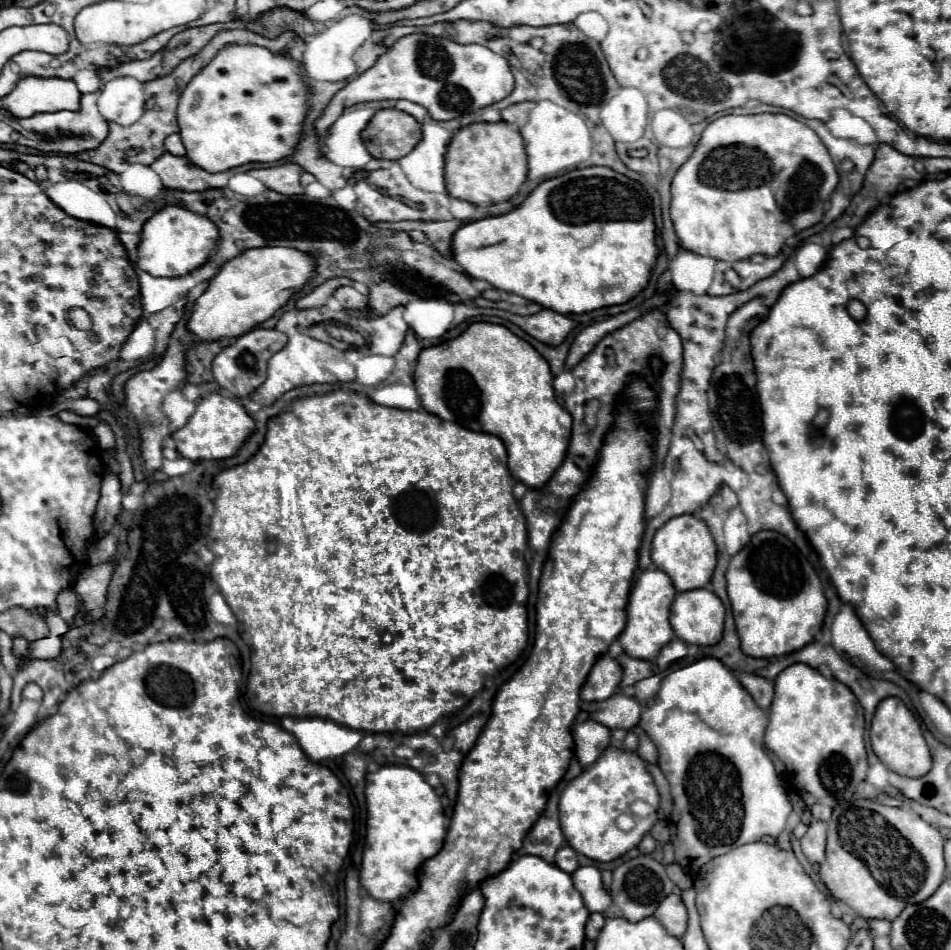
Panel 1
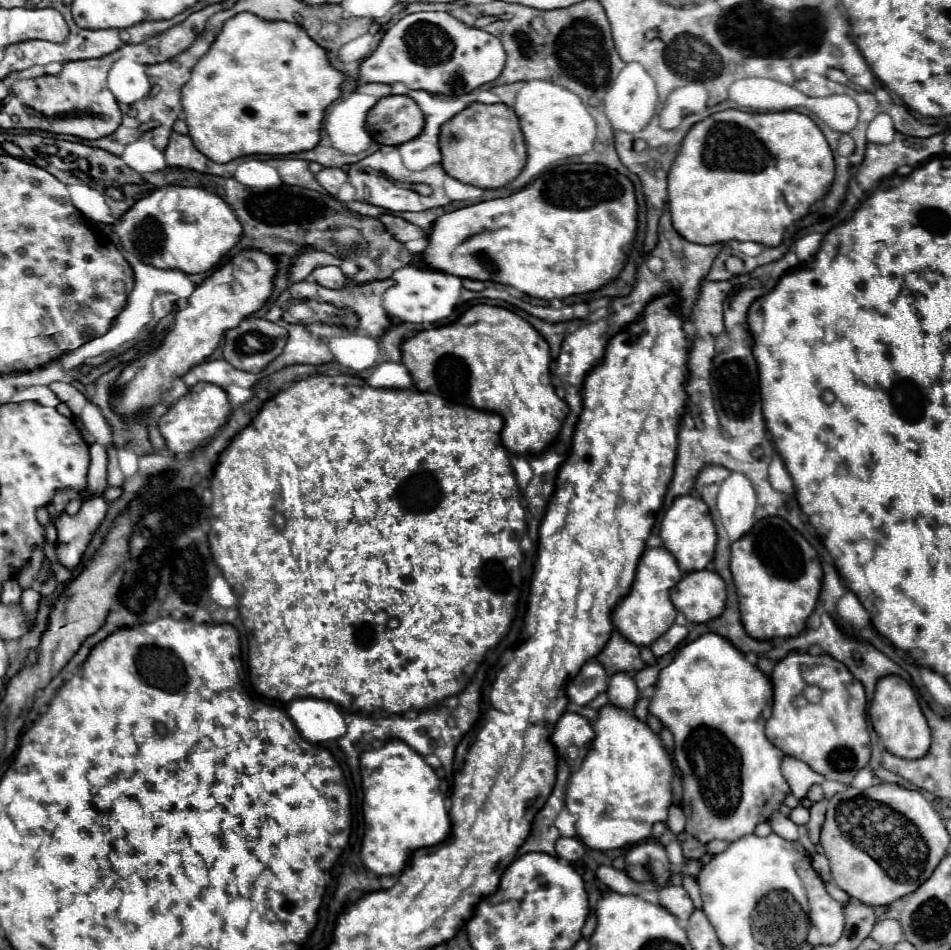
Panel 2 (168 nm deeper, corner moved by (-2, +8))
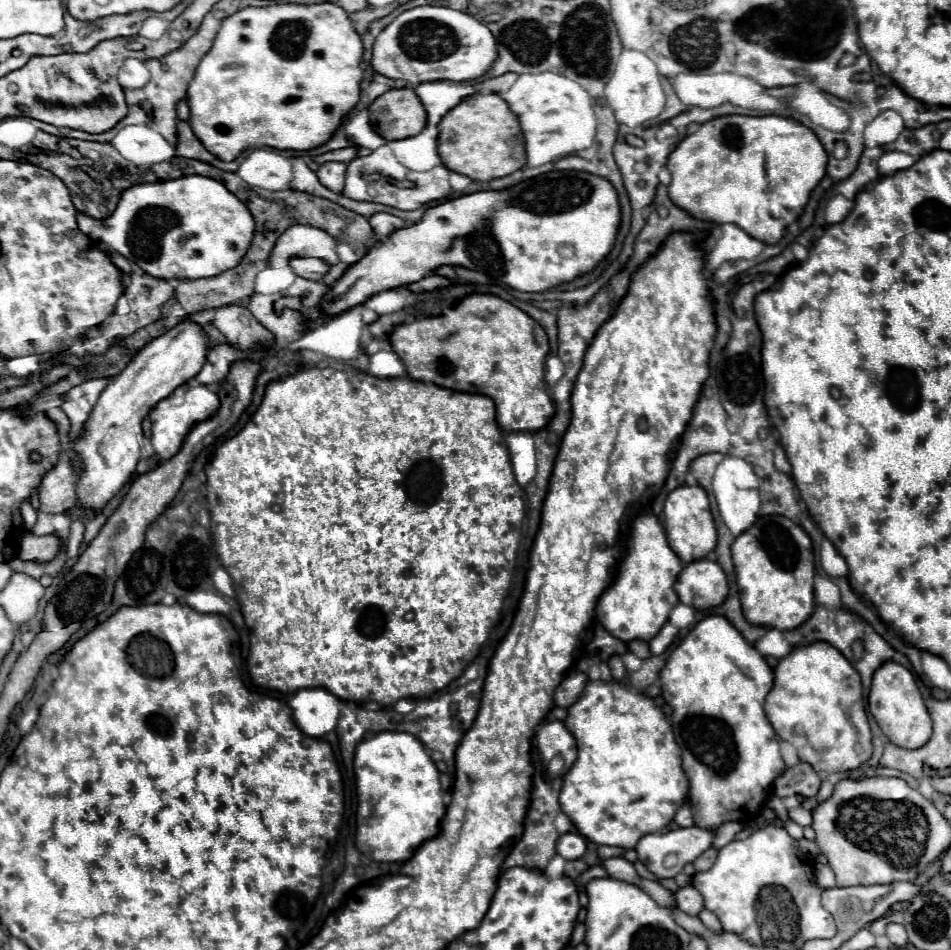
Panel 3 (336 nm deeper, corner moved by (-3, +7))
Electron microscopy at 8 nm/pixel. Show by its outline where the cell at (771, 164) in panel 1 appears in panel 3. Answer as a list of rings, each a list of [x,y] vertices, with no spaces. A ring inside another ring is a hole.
[[[730,114],[730,116],[718,116],[712,118],[704,124],[700,124],[700,128],[694,134],[688,134],[678,146],[676,150],[668,156],[668,170],[672,174],[672,184],[668,186],[668,196],[672,198],[672,202],[676,202],[676,206],[680,206],[686,214],[692,214],[692,218],[702,220],[702,222],[712,222],[712,224],[736,224],[740,226],[746,234],[750,234],[752,238],[764,242],[764,244],[778,244],[778,240],[782,238],[784,230],[800,218],[804,206],[810,200],[812,190],[820,184],[820,180],[826,176],[826,164],[828,164],[828,154],[822,146],[822,142],[818,140],[818,136],[814,134],[814,130],[810,130],[808,126],[804,126],[798,120],[786,118],[786,116],[738,116],[738,114]]]

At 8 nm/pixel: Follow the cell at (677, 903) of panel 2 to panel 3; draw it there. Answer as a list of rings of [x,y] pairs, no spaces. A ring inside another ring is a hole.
[[[686,886],[686,888],[676,890],[676,906],[690,916],[698,916],[698,912],[704,908],[702,896],[694,886]]]

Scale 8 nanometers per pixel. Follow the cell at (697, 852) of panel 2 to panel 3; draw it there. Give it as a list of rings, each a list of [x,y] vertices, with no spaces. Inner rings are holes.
[[[698,826],[690,828],[676,828],[664,834],[648,834],[636,844],[638,860],[658,878],[674,878],[678,872],[682,872],[684,864],[692,863],[702,852],[706,852],[712,846],[714,834],[708,830],[702,830]]]

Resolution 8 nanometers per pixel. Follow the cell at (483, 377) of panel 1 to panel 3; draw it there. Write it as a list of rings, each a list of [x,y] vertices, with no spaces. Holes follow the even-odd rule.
[[[472,294],[464,298],[454,308],[446,310],[436,318],[418,318],[410,324],[396,326],[390,334],[390,342],[394,352],[406,366],[410,378],[420,382],[434,382],[436,386],[468,392],[468,394],[484,394],[496,404],[496,420],[498,426],[508,434],[508,430],[542,430],[548,426],[548,418],[556,412],[552,398],[546,392],[544,368],[548,356],[548,338],[542,326],[532,320],[526,312],[518,310],[510,302],[492,296],[492,294]]]

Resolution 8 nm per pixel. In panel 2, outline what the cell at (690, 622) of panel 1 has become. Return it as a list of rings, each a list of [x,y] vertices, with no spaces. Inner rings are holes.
[[[709,569],[685,573],[671,589],[671,601],[693,623],[705,623],[719,617],[725,609],[725,583]]]

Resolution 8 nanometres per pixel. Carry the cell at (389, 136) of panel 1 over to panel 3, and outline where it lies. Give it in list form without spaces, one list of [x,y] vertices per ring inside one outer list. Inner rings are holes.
[[[412,88],[388,90],[368,108],[370,124],[384,140],[404,140],[426,126],[426,110]]]

